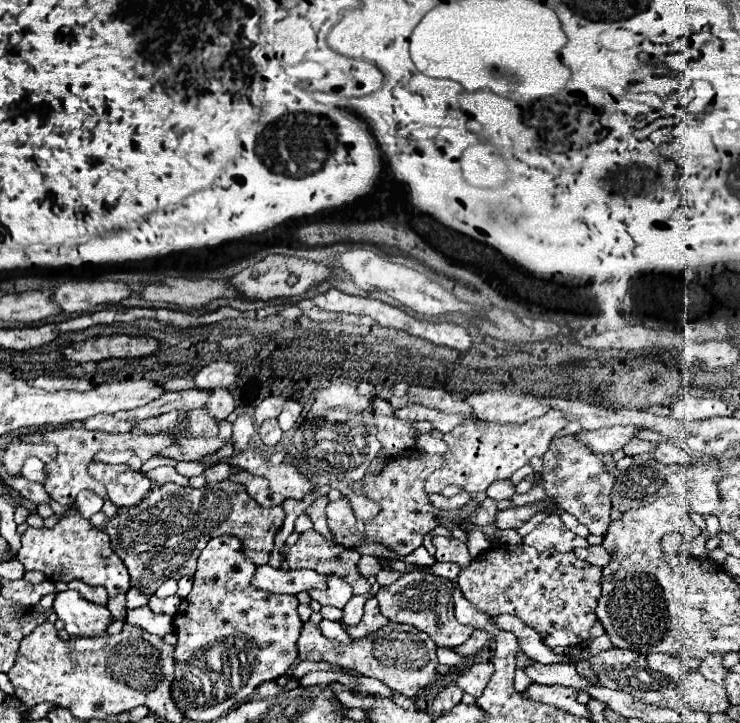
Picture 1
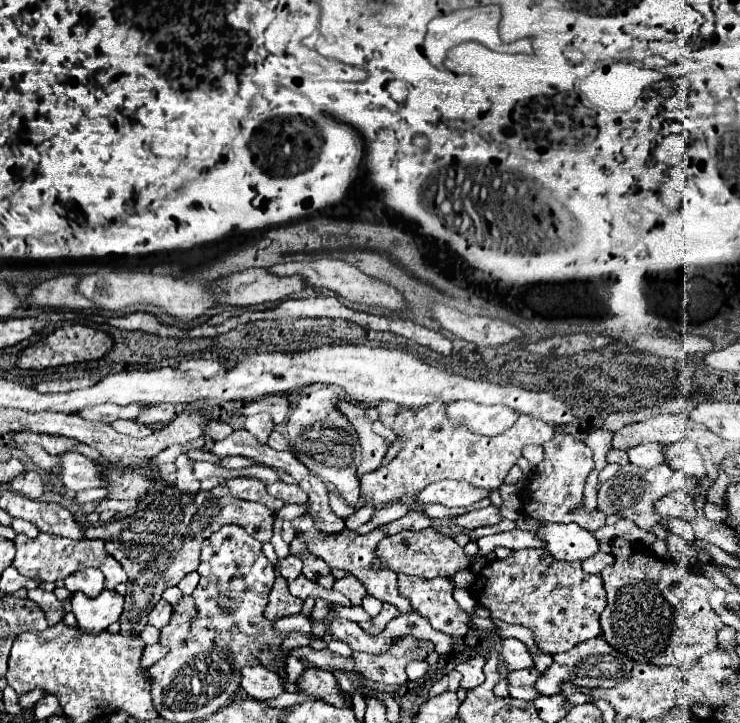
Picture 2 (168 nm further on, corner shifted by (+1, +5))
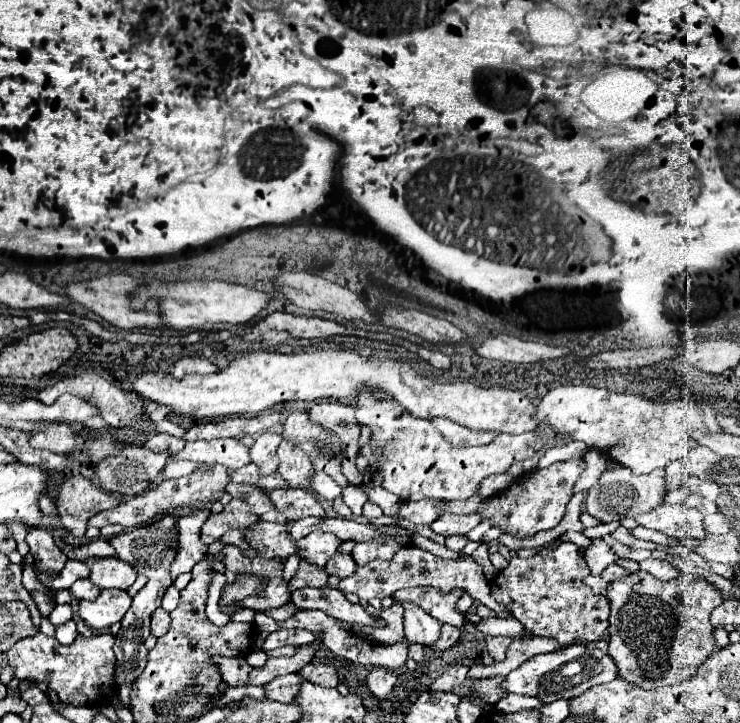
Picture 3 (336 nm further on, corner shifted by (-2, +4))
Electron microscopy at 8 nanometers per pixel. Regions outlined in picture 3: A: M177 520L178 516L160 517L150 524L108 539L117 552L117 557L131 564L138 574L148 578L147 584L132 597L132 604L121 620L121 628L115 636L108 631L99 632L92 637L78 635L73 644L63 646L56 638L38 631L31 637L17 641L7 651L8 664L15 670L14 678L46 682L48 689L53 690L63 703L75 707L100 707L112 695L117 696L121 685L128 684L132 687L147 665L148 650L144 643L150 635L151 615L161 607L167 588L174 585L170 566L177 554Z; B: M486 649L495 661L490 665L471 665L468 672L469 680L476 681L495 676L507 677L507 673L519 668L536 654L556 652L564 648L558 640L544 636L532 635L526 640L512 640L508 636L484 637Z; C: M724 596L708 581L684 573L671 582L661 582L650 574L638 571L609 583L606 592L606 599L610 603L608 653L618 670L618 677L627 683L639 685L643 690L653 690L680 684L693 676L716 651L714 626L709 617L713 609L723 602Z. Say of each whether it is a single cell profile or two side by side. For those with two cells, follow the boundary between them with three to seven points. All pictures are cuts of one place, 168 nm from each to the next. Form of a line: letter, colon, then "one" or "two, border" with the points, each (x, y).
A: two, border (114, 636), (112, 646), (115, 659), (113, 678), (114, 685), (117, 688)
B: two, border (513, 640), (506, 648), (504, 657), (501, 660), (495, 661)
C: one

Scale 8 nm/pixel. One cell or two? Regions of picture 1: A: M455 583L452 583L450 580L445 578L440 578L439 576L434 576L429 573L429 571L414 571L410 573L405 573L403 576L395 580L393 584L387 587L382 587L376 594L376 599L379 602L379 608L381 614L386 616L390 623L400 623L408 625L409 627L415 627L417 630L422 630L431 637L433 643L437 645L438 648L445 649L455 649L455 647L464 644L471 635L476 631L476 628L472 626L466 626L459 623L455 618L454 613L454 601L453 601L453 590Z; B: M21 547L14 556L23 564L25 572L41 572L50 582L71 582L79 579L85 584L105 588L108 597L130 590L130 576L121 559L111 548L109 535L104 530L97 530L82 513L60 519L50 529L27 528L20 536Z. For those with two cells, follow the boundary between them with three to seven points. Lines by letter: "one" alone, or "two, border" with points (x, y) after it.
A: one
B: one

